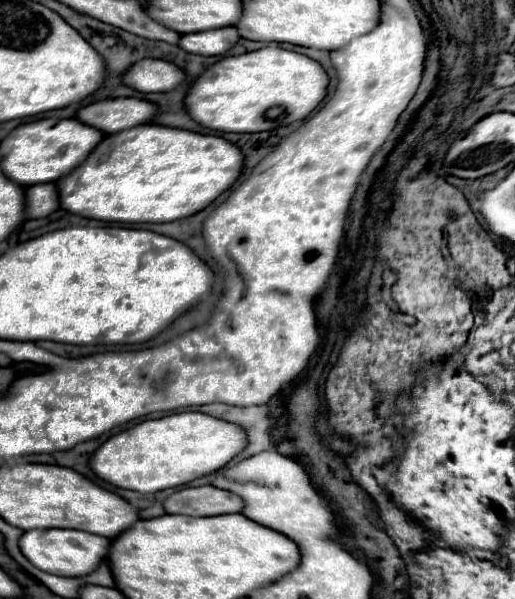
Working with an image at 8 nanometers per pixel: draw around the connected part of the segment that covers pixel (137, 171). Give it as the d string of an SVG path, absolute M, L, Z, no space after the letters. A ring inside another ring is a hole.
M152 123L150 127L138 127L138 131L104 137L100 147L92 151L90 159L56 185L60 191L60 205L70 213L108 223L170 223L206 209L214 199L230 189L240 177L242 163L242 151L222 137Z

